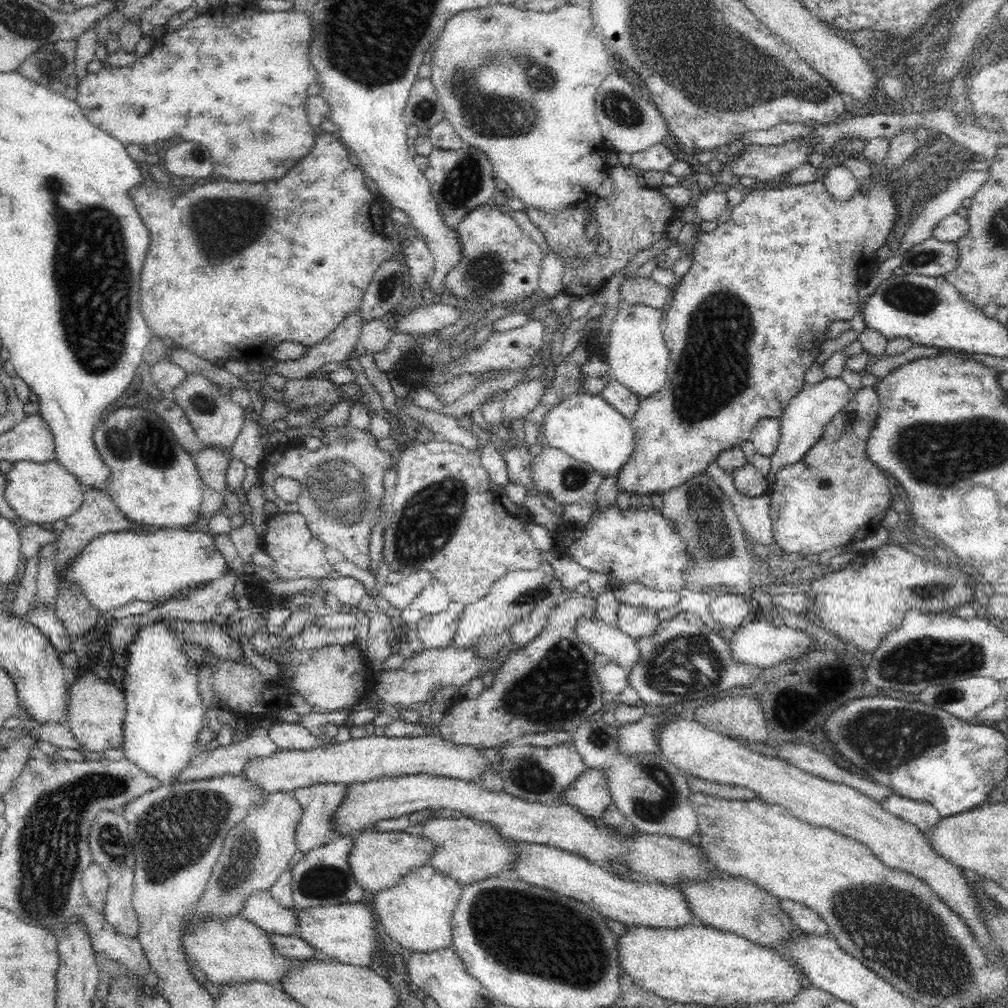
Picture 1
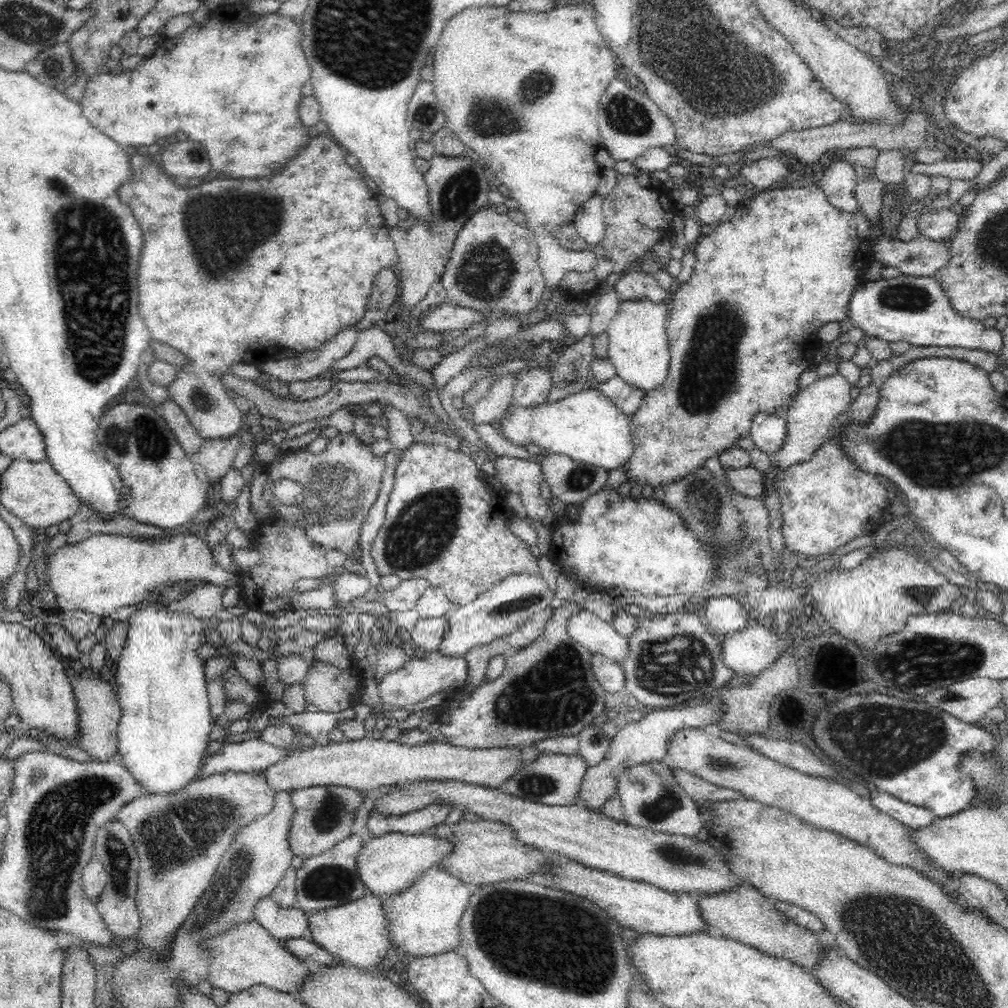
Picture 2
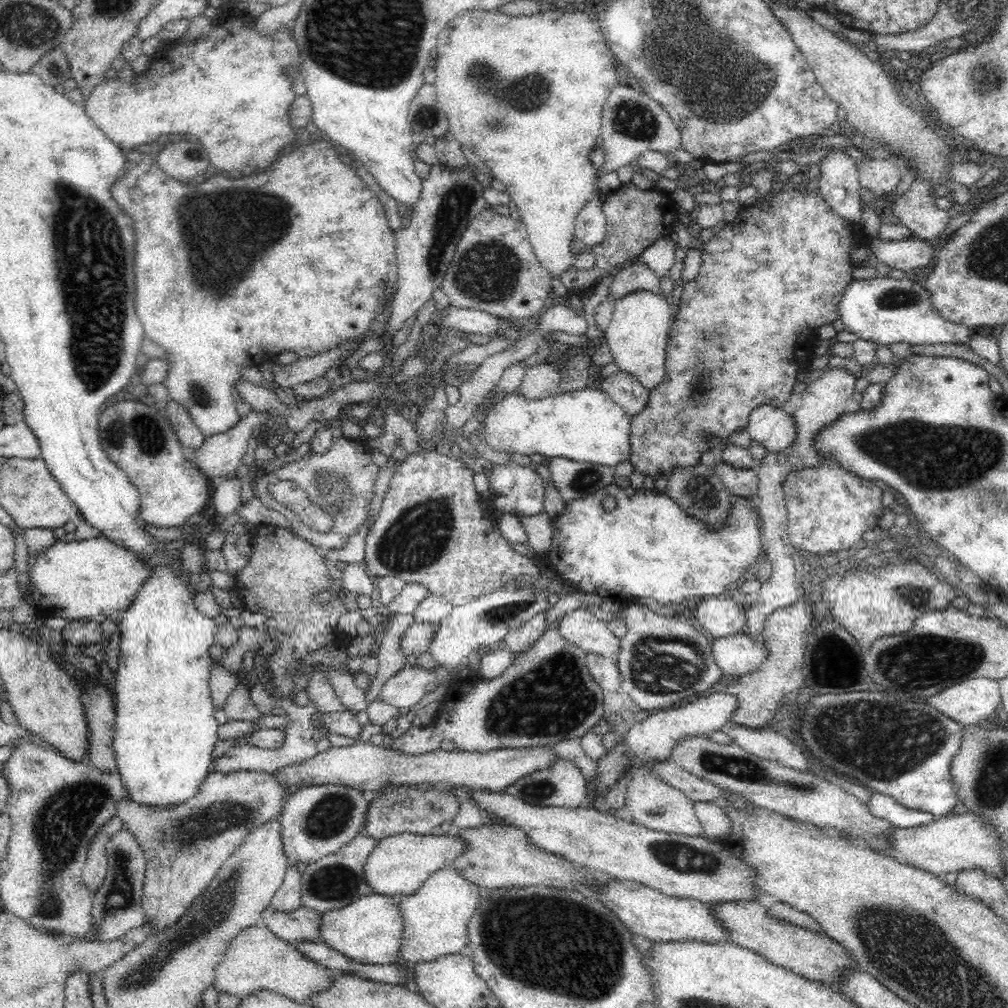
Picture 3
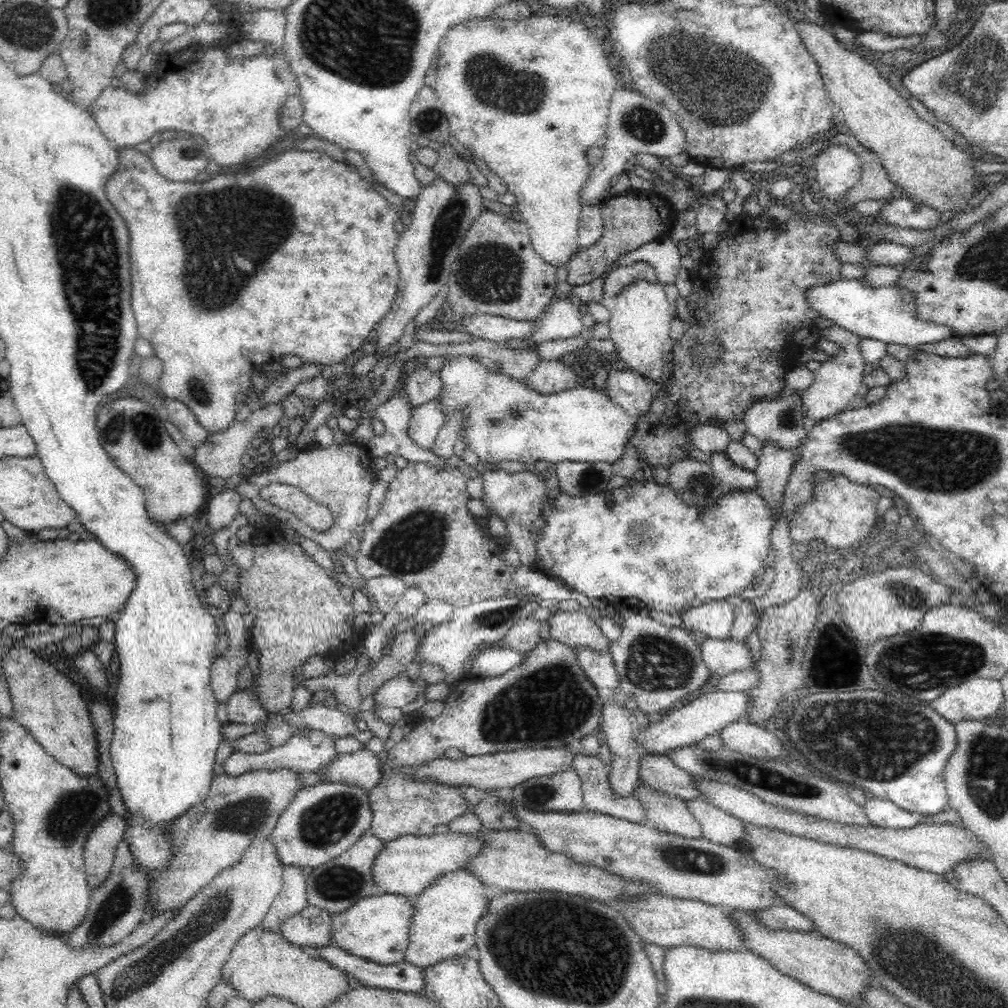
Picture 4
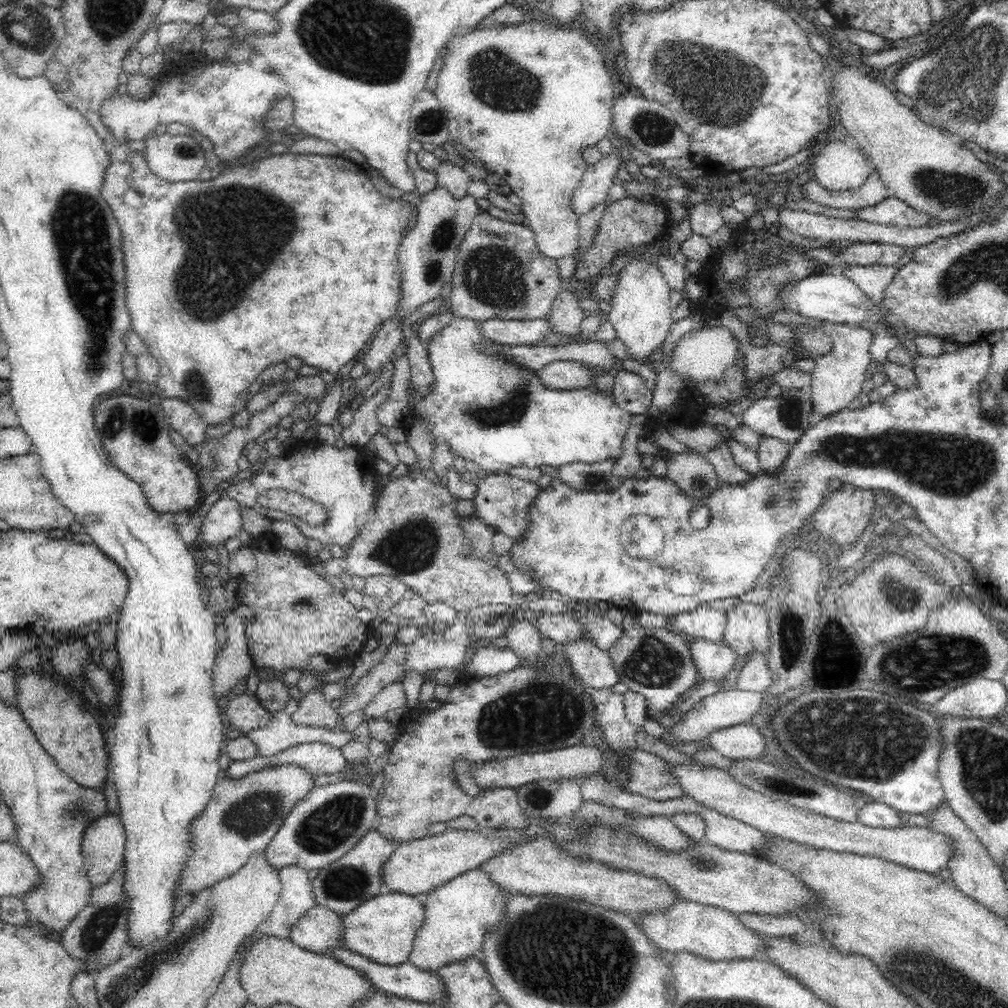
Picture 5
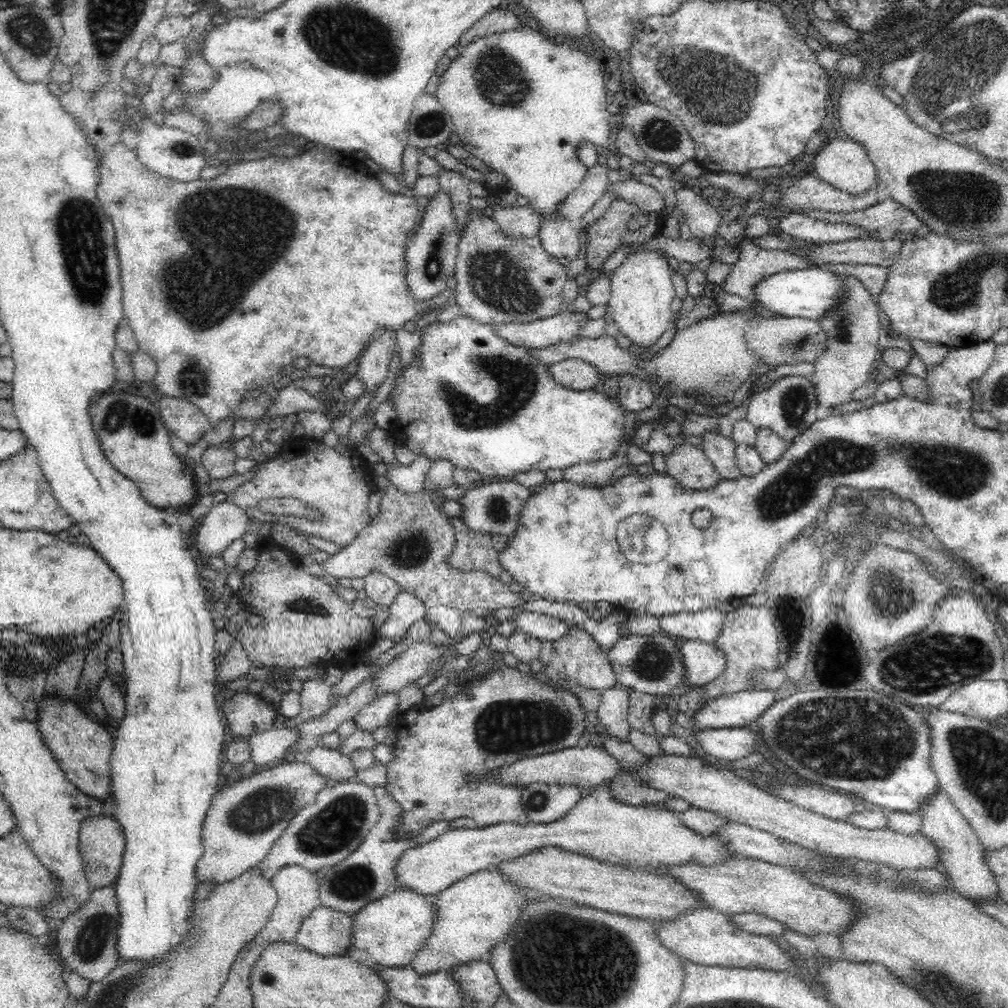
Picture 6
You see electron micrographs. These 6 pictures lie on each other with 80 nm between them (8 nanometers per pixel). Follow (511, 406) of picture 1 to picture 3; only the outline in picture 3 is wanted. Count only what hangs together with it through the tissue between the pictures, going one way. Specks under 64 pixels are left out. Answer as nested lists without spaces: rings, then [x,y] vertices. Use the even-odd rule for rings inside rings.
[[[544,361],[528,368],[518,389],[530,400],[540,400],[541,397],[556,395],[561,380],[558,366]]]

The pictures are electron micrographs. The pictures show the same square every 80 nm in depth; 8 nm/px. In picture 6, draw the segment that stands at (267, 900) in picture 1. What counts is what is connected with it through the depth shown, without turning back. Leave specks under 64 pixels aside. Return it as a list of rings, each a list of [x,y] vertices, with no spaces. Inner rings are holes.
[[[320,906],[304,919],[296,942],[320,956],[344,955],[353,944],[354,914]]]

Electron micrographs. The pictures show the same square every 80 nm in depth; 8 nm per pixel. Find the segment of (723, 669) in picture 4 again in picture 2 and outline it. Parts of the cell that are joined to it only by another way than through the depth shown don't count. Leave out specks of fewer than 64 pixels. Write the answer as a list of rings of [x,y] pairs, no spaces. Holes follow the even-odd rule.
[[[750,625],[740,632],[729,633],[719,638],[719,648],[723,664],[738,675],[756,676],[766,668],[772,666],[785,650],[785,642],[773,634],[773,630],[767,625]]]

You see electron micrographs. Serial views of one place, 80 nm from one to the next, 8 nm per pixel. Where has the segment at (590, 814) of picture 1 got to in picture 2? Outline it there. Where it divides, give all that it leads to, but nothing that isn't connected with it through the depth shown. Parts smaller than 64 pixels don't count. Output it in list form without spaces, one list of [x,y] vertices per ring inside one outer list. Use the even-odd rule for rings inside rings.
[[[720,697],[714,700],[702,700],[688,703],[678,709],[658,709],[645,711],[639,721],[629,721],[617,732],[599,764],[588,766],[587,774],[582,781],[579,796],[581,804],[601,811],[602,806],[616,792],[620,776],[634,766],[650,762],[667,761],[667,748],[676,732],[688,729],[704,729],[706,726],[718,724],[724,711],[724,702]]]

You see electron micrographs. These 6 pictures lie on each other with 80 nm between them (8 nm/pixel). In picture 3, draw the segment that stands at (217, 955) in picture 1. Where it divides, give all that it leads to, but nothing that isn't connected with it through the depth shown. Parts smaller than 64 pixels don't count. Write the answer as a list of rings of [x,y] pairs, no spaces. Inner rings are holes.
[[[259,923],[240,931],[230,942],[227,954],[216,965],[213,987],[219,992],[228,992],[241,999],[258,991],[272,991],[290,1000],[312,1006],[311,998],[327,991],[336,972],[310,960],[291,944],[278,938],[266,925]]]

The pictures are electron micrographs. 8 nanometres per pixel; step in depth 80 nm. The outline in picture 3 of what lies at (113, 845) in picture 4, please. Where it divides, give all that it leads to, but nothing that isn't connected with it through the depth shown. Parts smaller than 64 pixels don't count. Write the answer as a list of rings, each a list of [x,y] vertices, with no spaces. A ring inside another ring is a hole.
[[[115,814],[110,820],[106,820],[106,824],[90,840],[82,876],[91,894],[96,892],[97,888],[100,888],[107,875],[108,857],[105,851],[106,843],[122,828],[124,828],[122,819]]]

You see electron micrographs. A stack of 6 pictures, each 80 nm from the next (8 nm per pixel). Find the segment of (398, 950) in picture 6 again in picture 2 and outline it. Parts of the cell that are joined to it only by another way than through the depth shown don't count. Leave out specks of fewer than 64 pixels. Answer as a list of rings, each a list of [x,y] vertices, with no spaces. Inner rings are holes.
[[[372,893],[344,906],[310,913],[308,937],[332,956],[339,958],[342,965],[371,970],[387,958],[388,951],[394,946],[388,925],[384,898]]]

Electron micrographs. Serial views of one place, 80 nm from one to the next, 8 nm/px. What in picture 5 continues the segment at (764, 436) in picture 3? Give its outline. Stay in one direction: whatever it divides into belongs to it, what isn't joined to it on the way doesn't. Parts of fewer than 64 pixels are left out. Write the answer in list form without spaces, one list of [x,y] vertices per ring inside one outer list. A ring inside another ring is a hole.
[[[804,386],[800,389],[795,387],[785,387],[780,388],[780,394],[777,396],[756,398],[756,400],[752,402],[752,405],[744,411],[743,424],[754,430],[760,437],[774,437],[782,442],[793,444],[800,438],[800,436],[802,436],[802,434],[804,434],[811,424],[810,418],[812,418],[814,412],[810,395],[811,388],[809,386]]]

